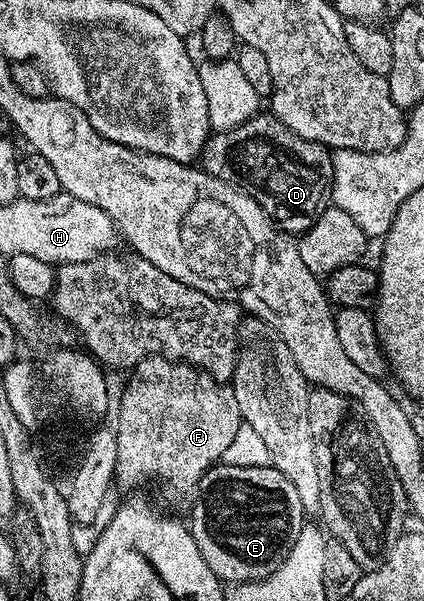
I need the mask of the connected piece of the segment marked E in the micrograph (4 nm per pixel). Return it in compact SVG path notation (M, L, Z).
M223 461L211 467L202 477L200 490L190 504L192 519L190 530L202 553L202 561L220 579L221 584L256 583L274 573L286 561L298 533L306 522L304 506L298 501L298 492L290 485L290 477L282 474L277 467L242 467Z

